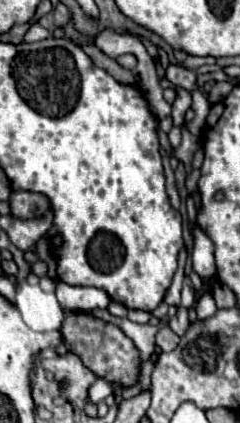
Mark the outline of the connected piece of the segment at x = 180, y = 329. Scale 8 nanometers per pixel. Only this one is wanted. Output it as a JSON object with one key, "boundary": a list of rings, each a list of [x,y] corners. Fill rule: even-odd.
{"boundary":[[[179,306],[177,308],[177,314],[169,320],[169,326],[171,326],[171,330],[175,332],[175,334],[179,334],[179,336],[183,336],[185,334],[185,330],[187,330],[187,326],[189,326],[189,318],[187,318],[187,308],[183,308],[183,306]]]}

